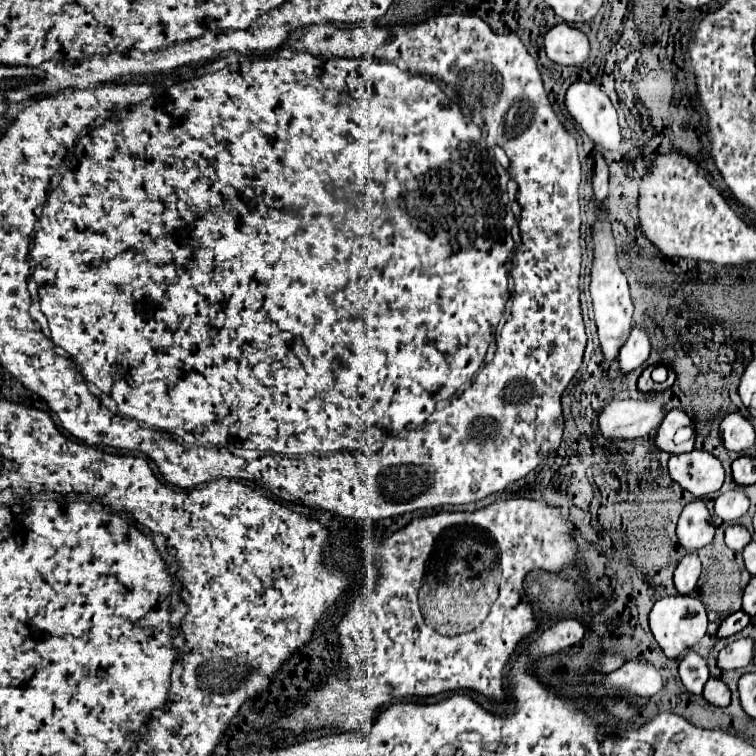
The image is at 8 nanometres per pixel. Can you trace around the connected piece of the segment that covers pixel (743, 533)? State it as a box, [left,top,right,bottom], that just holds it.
[726,523,750,551]

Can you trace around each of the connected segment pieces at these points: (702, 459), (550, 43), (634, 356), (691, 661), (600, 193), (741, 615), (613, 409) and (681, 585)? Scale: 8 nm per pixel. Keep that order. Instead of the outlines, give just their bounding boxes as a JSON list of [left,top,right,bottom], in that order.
[[668,449,724,497],[544,23,590,67],[618,327,650,373],[680,651,710,695],[592,155,608,201],[718,611,750,637],[600,395,666,439],[674,553,702,595]]

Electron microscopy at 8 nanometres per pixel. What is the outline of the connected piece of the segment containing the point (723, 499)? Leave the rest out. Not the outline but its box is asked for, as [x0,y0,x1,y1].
[714,489,750,521]

